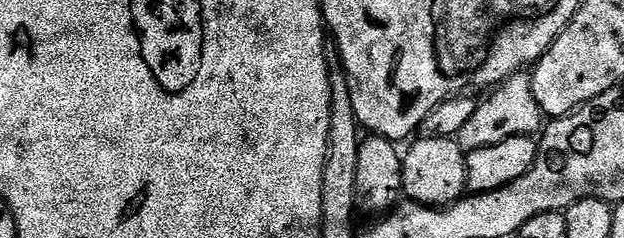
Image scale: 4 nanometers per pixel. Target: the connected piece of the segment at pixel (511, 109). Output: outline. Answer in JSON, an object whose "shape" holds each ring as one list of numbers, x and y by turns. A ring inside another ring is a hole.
{"shape":[[513,74,506,82,499,83,487,95,490,96,478,103,476,113,472,113,468,125,464,125,464,129,460,129,460,133,456,137,462,151,469,153,476,149,484,149,488,145,496,145,508,137,517,135,534,137,543,130,544,116,540,105,536,105,529,74]]}

